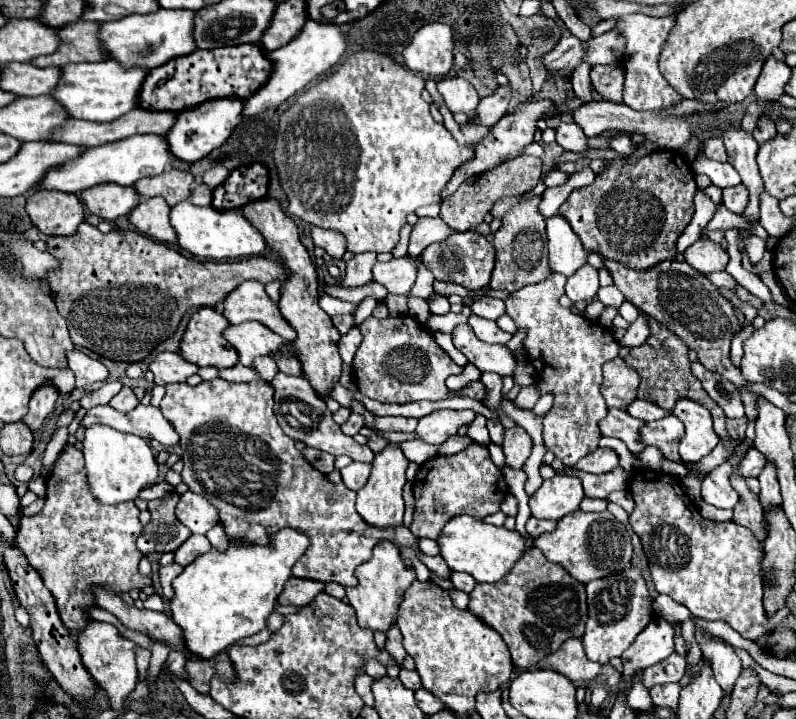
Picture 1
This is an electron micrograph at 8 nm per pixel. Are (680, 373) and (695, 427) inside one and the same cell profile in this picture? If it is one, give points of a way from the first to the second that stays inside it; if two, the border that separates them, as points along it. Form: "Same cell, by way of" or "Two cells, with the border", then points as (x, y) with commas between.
Two cells, with the border (672, 413), (675, 403), (682, 398), (687, 398), (701, 404), (710, 411), (713, 429), (720, 437), (720, 442)

